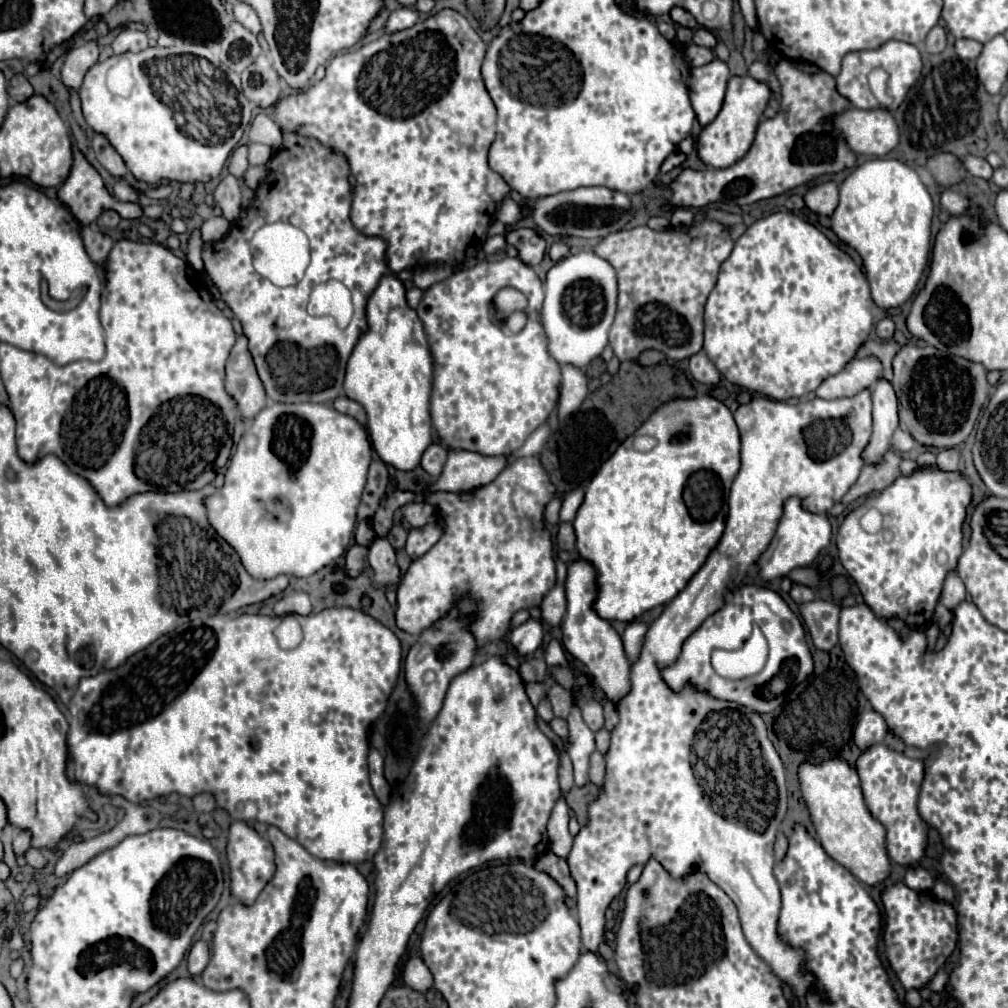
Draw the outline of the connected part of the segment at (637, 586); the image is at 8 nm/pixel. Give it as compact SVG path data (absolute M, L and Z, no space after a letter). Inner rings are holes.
M711 396L677 398L663 404L637 430L637 434L651 436L657 440L657 444L649 452L639 452L633 446L633 436L629 436L617 448L617 452L599 468L599 472L587 486L583 504L579 506L573 520L577 554L581 560L589 562L597 574L597 596L593 602L593 610L597 612L597 616L609 622L633 622L643 612L673 600L719 542L723 534L723 516L719 514L713 522L705 524L691 520L681 498L687 478L697 470L713 470L721 478L724 496L727 496L733 478L739 472L739 432L733 414L723 402ZM677 434L687 434L687 442L671 442Z

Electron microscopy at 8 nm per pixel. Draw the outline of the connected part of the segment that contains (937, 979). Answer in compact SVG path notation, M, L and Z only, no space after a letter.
M941 968L941 970L933 976L933 980L931 980L931 990L933 990L933 992L941 992L941 990L945 988L947 980L949 980L949 972L947 972L945 968Z

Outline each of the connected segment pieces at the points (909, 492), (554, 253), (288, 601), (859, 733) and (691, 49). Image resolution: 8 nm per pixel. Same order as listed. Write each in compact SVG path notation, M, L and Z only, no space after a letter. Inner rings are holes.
M917 468L911 476L899 476L891 486L887 486L877 498L869 498L861 508L853 510L841 524L837 534L839 558L849 572L849 576L857 582L867 606L881 618L887 620L891 616L899 616L907 622L909 628L925 630L933 620L933 608L939 600L941 586L945 574L955 570L957 556L961 554L961 526L965 520L965 508L971 502L971 486L965 476L959 472L941 472L937 468ZM877 508L883 514L883 528L875 534L865 532L859 526L865 510Z
M563 240L555 242L555 244L549 248L549 256L551 256L551 260L555 260L555 262L561 260L561 258L565 258L569 252L571 252L571 246L565 244Z
M293 592L291 596L285 596L275 602L275 616L287 616L287 614L299 614L309 616L311 614L311 600L305 592Z
M865 710L855 726L855 734L853 734L853 740L855 744L865 750L867 746L871 744L877 744L877 742L883 742L887 734L887 724L883 720L883 716L875 710Z
M689 44L685 48L685 56L687 56L691 66L705 66L705 64L715 60L715 56L709 48L703 48L703 46L697 46L697 44Z

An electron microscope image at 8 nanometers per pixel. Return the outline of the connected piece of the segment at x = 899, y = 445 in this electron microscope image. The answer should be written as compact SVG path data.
M897 430L893 434L893 448L901 454L909 454L915 448L915 440L913 440L913 436L909 436L909 432Z

